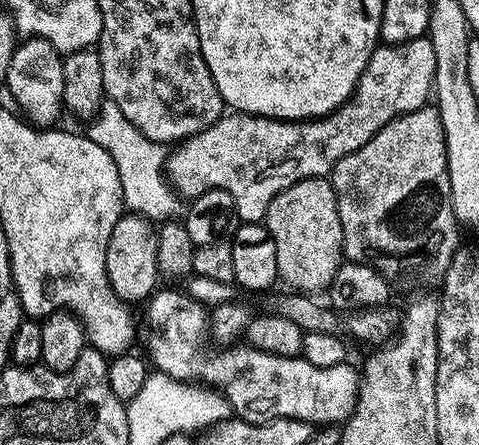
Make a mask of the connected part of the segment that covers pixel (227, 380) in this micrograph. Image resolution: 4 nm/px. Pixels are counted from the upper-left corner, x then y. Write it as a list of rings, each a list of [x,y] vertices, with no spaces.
[[[163,289],[151,294],[149,300],[146,302],[145,308],[147,308],[147,353],[150,364],[154,366],[158,372],[164,373],[167,376],[171,376],[174,381],[195,383],[202,379],[208,386],[214,387],[219,391],[232,407],[234,416],[240,421],[248,421],[254,425],[260,425],[266,421],[272,421],[273,419],[281,419],[282,417],[288,417],[289,419],[297,419],[298,421],[308,421],[312,427],[331,427],[338,423],[346,422],[347,418],[351,416],[355,411],[355,404],[359,399],[359,387],[361,384],[360,374],[351,366],[351,363],[344,363],[341,365],[334,365],[333,367],[313,367],[313,363],[309,363],[302,355],[298,357],[282,357],[281,355],[273,355],[272,353],[266,353],[260,349],[252,349],[250,347],[227,347],[222,351],[215,351],[212,357],[207,357],[203,361],[203,341],[205,345],[205,309],[202,305],[199,305],[193,298],[189,297],[186,292],[180,291],[178,293],[175,289]]]

